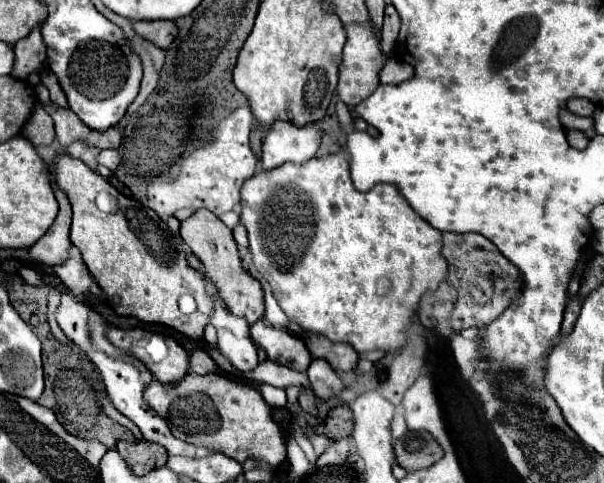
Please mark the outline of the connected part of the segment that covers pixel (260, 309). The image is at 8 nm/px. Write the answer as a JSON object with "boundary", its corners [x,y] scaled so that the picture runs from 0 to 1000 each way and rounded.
{"boundary":[[[328,435],[301,460],[298,489],[318,513],[318,522],[331,534],[331,542],[341,551],[344,580],[358,588],[381,646],[404,658],[414,675],[424,663],[430,663],[437,654],[437,605],[434,605],[430,584],[401,555],[401,538],[397,538],[391,501],[384,493],[384,476],[348,435]]]}

